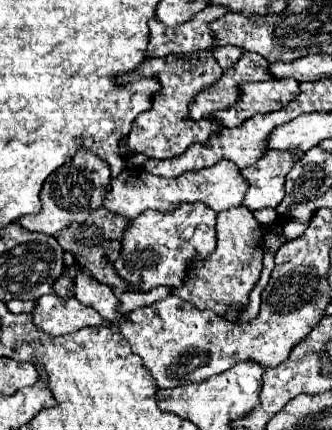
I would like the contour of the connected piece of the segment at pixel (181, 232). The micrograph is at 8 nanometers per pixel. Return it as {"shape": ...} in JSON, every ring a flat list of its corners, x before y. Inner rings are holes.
{"shape":[[191,203,181,205,175,211,169,213,157,213,147,211,133,219,133,223,127,227,123,241,121,241,121,255,115,261,117,275,129,285,129,291,151,291,153,287,179,287,185,279,185,273,189,269,189,263,193,261,195,253,207,257,215,249,215,217,217,213,209,209,203,203]]}

